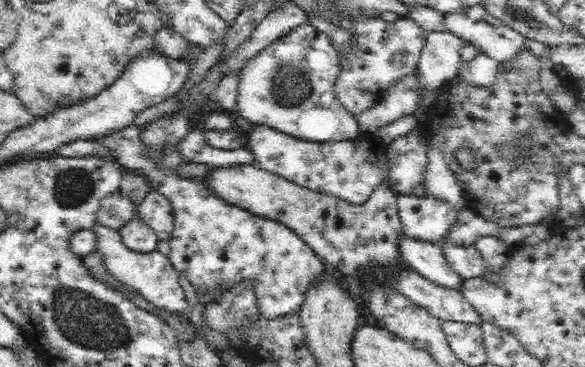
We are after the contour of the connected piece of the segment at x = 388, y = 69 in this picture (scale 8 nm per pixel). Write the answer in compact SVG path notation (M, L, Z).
M343 16L332 23L353 35L348 57L339 55L341 71L334 90L346 111L356 117L382 101L390 86L415 72L428 31L406 16L392 23L368 16L356 20Z

